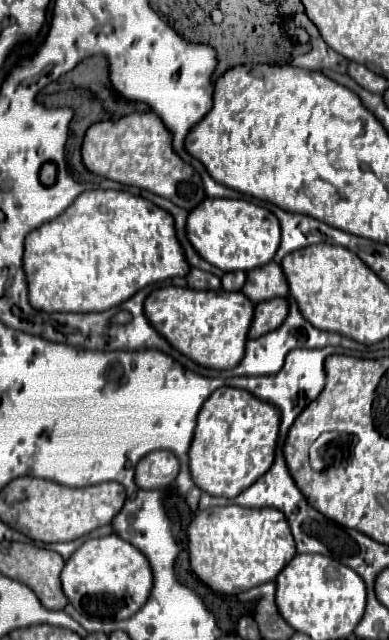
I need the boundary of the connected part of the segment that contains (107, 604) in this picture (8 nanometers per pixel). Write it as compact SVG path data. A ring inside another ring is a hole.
M107 535L101 539L87 539L69 559L61 571L63 593L69 603L83 615L95 619L123 621L133 617L143 607L153 589L153 571L147 557L123 541L119 535Z

